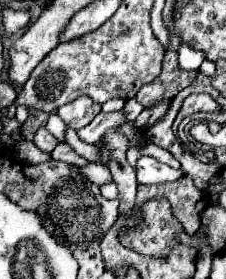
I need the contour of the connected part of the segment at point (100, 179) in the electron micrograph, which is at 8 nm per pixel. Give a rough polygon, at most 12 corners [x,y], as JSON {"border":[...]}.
{"border":[[92,163],[78,167],[80,175],[96,185],[110,183],[112,175],[106,165]]}

